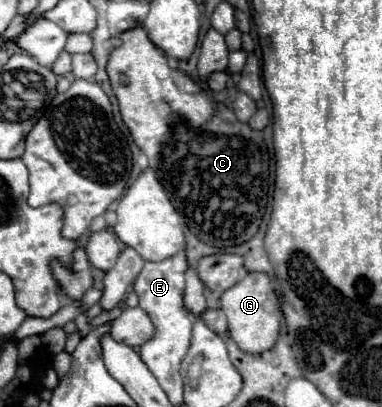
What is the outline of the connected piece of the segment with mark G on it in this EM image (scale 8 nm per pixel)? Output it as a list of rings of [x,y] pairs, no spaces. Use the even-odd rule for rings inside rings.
[[[247,273],[243,281],[235,283],[235,287],[229,287],[221,295],[221,309],[225,311],[229,321],[229,335],[239,345],[239,349],[257,355],[273,347],[279,335],[283,313],[267,273]]]

